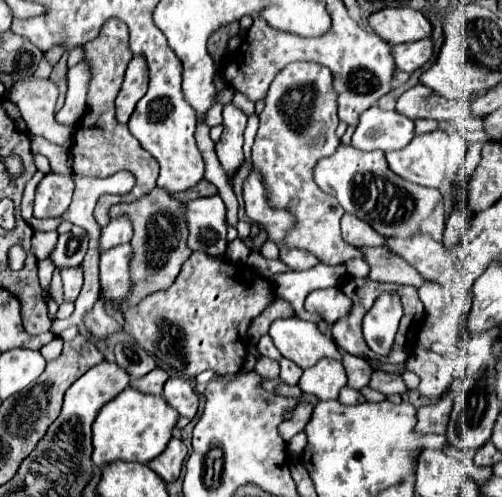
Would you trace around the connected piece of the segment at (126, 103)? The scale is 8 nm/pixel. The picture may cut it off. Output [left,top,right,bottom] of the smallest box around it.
[116,56,148,124]

